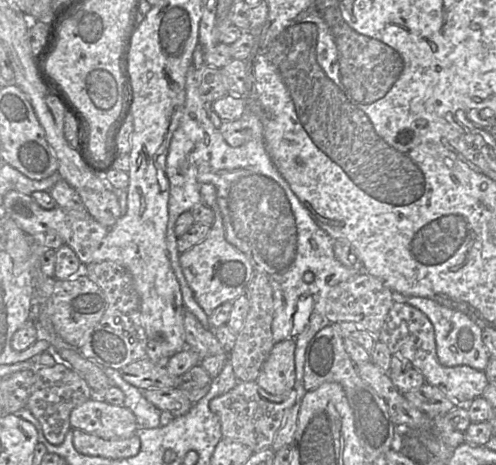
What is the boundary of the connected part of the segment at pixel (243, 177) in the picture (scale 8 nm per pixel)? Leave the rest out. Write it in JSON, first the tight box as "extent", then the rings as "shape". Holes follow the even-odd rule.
{"extent":[165,43,360,401],"shape":[[[198,43],[186,73],[183,113],[172,136],[167,153],[165,173],[170,186],[167,228],[175,228],[176,221],[182,213],[203,204],[200,194],[201,184],[209,183],[215,186],[217,204],[215,213],[219,213],[222,220],[226,241],[243,252],[256,270],[266,274],[272,287],[274,301],[272,335],[275,343],[293,340],[296,344],[295,371],[297,382],[293,389],[297,391],[300,401],[306,392],[302,387],[306,346],[319,330],[332,324],[325,316],[327,294],[332,287],[352,279],[360,272],[347,268],[335,258],[333,252],[334,239],[315,223],[307,209],[291,190],[287,181],[277,170],[266,150],[262,123],[252,110],[247,110],[247,103],[240,120],[243,120],[250,129],[251,139],[244,145],[231,147],[218,128],[211,123],[208,118],[209,105],[203,101],[199,92],[200,69],[205,66],[204,55],[205,52]],[[184,161],[190,161],[192,165],[186,173],[181,173],[181,164]]]}

